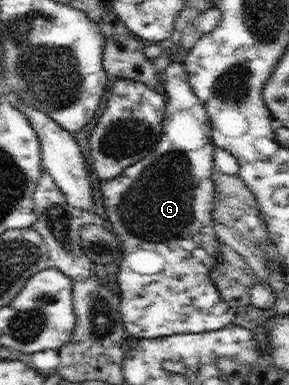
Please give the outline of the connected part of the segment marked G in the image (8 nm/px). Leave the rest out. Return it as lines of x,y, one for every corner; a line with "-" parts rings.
170,60
162,62
161,82
164,86
166,106
163,122
163,131
158,141
157,147
146,157
138,162
125,168
116,178
112,180
103,180
100,183
102,192
103,208
101,213
103,219
110,221
113,228
113,233
122,242
121,258
119,261
119,269
116,273
116,282
119,288
120,306
119,311
121,319
125,324
126,330
141,338
158,338
163,336
181,335
186,333
217,331
221,328
231,326
236,318
238,310
228,306
228,303
223,299
223,296
218,292
217,286
210,278
210,271
213,264
219,259
219,239
216,237
213,229
213,220
211,210
213,200
215,199
215,184
212,180
214,168
213,150
216,148
212,142
211,122
204,105
200,99
196,97
196,93
192,90
188,80
188,73
183,63
178,63

